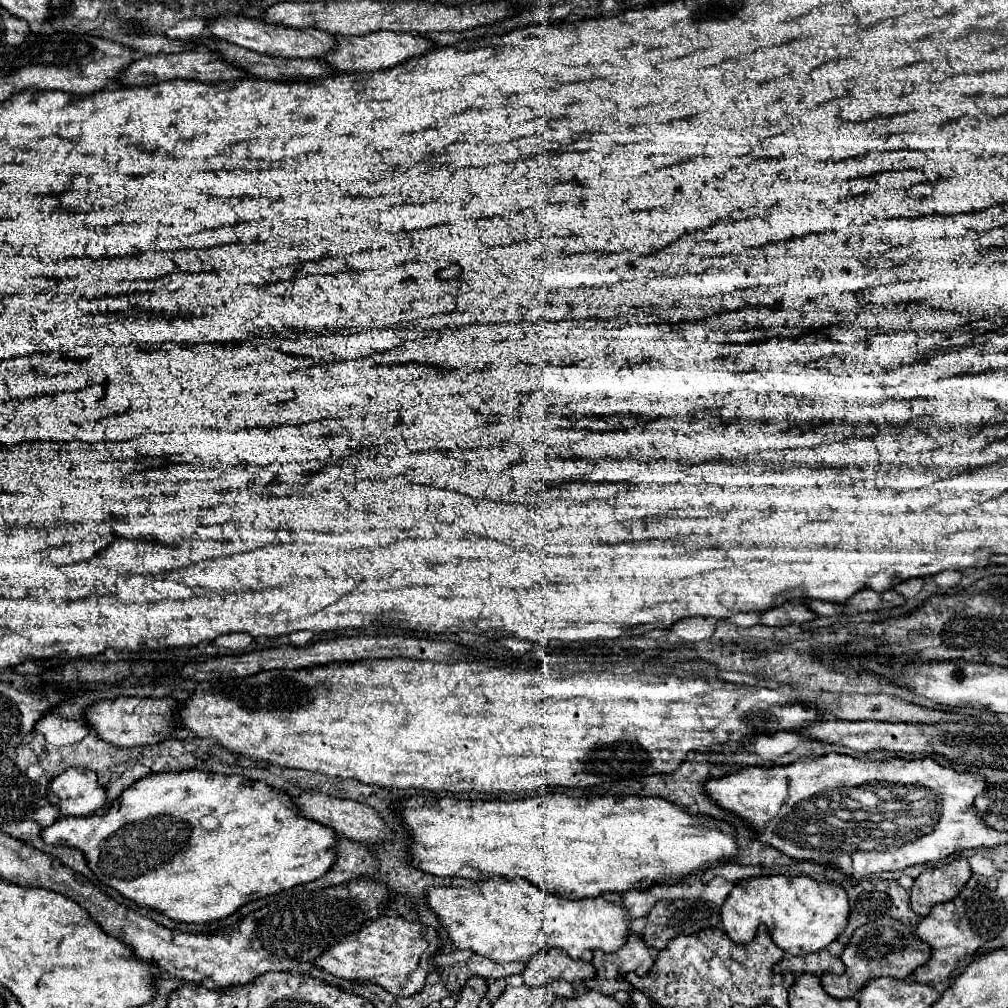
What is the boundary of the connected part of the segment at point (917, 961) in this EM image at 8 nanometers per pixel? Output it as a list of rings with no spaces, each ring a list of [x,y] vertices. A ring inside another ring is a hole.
[[[883,917],[879,921],[871,921],[863,927],[859,927],[853,933],[849,945],[845,947],[845,951],[841,955],[841,959],[845,963],[845,973],[843,975],[825,973],[825,975],[821,975],[821,985],[835,999],[845,999],[845,997],[857,999],[861,987],[867,981],[877,979],[877,977],[905,979],[915,971],[915,967],[923,965],[929,959],[929,953],[931,953],[931,949],[921,939],[917,939],[913,927],[905,927],[895,919]]]

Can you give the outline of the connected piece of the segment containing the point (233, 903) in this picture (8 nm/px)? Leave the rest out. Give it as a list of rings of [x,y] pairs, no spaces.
[[[197,769],[179,771],[179,773],[167,771],[167,773],[143,777],[135,785],[125,789],[121,793],[121,797],[115,799],[105,813],[95,813],[95,815],[85,815],[85,817],[59,817],[53,825],[43,829],[41,837],[49,845],[67,845],[67,847],[81,849],[87,857],[91,871],[97,875],[97,879],[101,883],[117,889],[123,897],[135,901],[139,907],[157,909],[157,911],[165,913],[167,917],[171,917],[175,921],[183,921],[183,923],[217,921],[217,919],[231,915],[241,905],[245,905],[253,899],[261,899],[265,895],[273,895],[273,893],[291,889],[295,885],[315,881],[315,879],[323,877],[339,857],[337,833],[331,833],[331,829],[323,829],[323,825],[317,825],[317,821],[307,821],[307,817],[295,815],[295,809],[291,809],[291,805],[287,805],[287,793],[283,793],[263,781],[251,781],[243,775],[219,775],[219,773],[207,773],[207,771],[197,771]]]

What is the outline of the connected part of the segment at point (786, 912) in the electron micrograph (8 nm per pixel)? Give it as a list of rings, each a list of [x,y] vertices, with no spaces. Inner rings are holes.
[[[771,875],[739,881],[721,907],[721,923],[735,943],[749,943],[759,923],[767,925],[777,947],[791,955],[803,955],[825,949],[845,929],[849,917],[849,901],[843,887],[819,883],[811,877]]]

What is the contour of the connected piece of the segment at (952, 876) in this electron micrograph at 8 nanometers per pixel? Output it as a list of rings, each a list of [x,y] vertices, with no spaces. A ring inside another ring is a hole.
[[[959,857],[953,863],[925,869],[911,887],[911,909],[925,917],[929,909],[937,903],[951,901],[973,875],[965,857]]]

